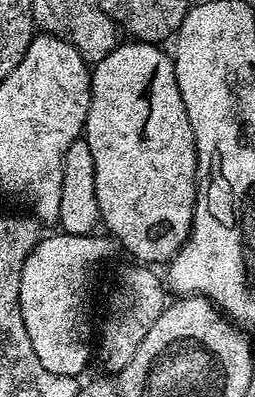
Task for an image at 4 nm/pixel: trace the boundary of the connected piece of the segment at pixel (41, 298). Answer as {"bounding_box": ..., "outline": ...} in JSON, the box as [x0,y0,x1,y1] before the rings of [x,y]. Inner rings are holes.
{"bounding_box":[20,231,116,378],"outline":[[[55,231],[54,234],[43,236],[26,257],[20,275],[20,311],[24,319],[24,327],[28,331],[28,339],[32,339],[32,351],[36,351],[36,359],[48,367],[56,375],[77,378],[92,361],[92,329],[86,322],[86,272],[94,269],[105,257],[110,257],[116,245],[109,236],[72,235]]]}

